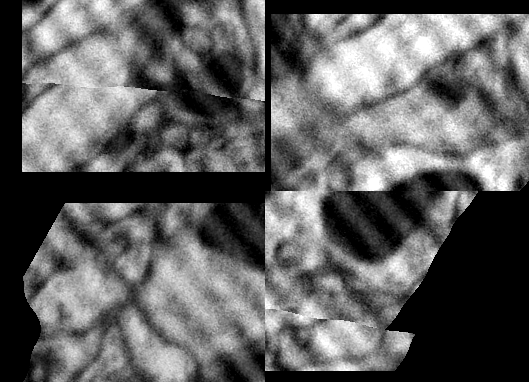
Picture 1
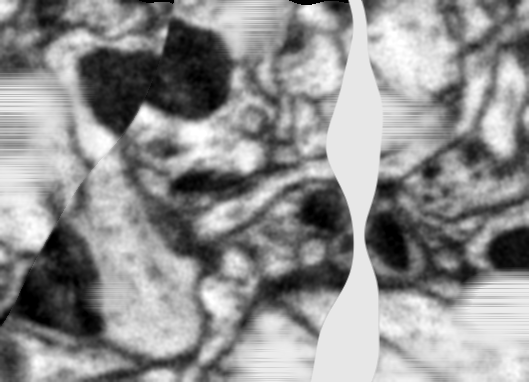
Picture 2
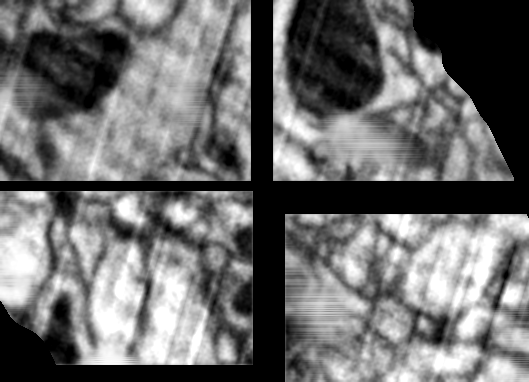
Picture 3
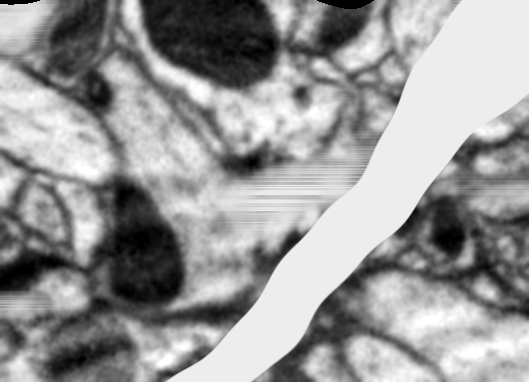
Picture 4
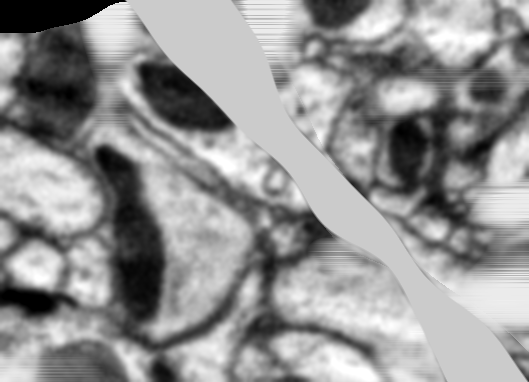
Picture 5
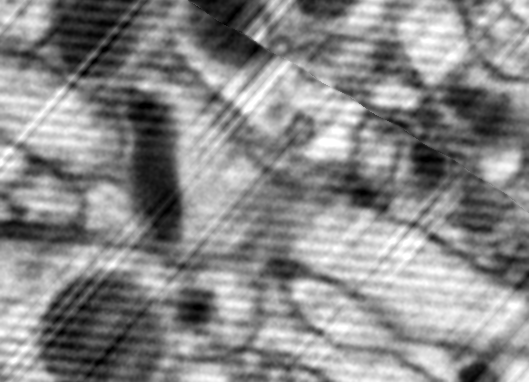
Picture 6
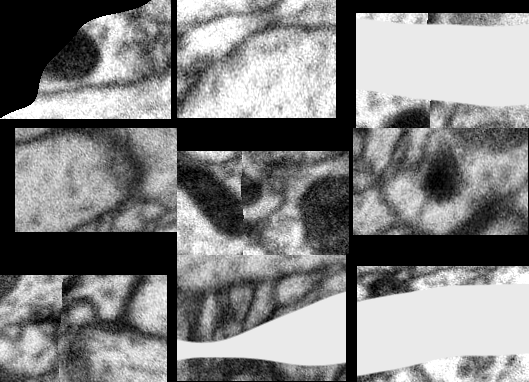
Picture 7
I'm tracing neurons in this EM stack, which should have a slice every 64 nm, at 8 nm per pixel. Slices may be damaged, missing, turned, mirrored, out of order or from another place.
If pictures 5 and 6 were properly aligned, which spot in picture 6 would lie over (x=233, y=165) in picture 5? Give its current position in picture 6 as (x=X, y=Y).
(x=258, y=115)

